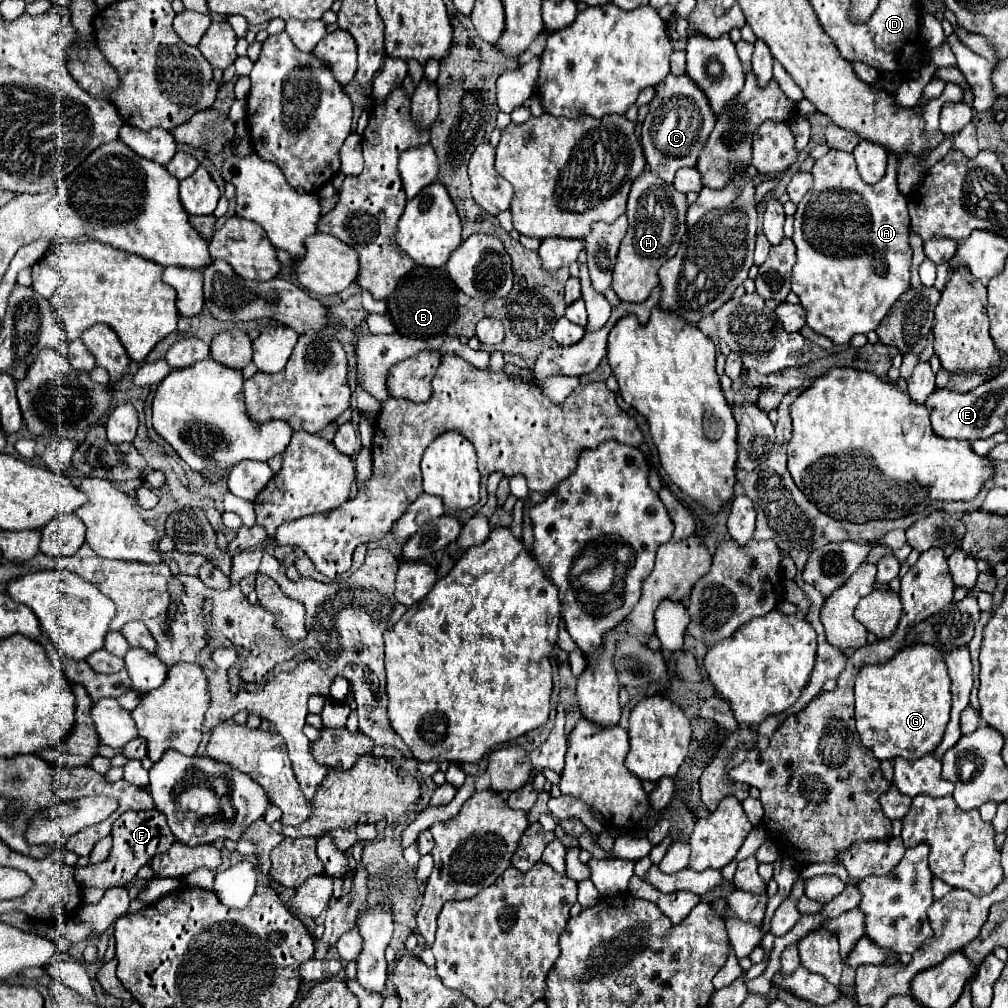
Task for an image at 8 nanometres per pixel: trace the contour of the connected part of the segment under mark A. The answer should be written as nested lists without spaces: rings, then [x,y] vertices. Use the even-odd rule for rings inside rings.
[[[829,150],[823,158],[815,160],[815,166],[811,168],[811,174],[815,178],[815,184],[811,188],[811,192],[807,192],[807,196],[803,196],[803,200],[797,204],[797,212],[795,212],[795,232],[793,232],[793,242],[797,246],[797,262],[793,266],[793,276],[791,276],[791,286],[793,292],[799,296],[801,306],[807,312],[807,326],[811,326],[815,332],[827,336],[829,340],[833,340],[835,344],[847,344],[855,334],[869,334],[871,330],[875,330],[881,320],[887,316],[887,312],[891,310],[891,306],[897,302],[897,298],[911,288],[911,248],[909,248],[909,212],[907,212],[907,200],[905,196],[899,192],[897,188],[897,160],[895,156],[889,156],[889,170],[885,174],[883,180],[879,180],[879,184],[869,186],[865,182],[857,182],[857,174],[851,174],[851,154],[843,152],[843,150]]]

